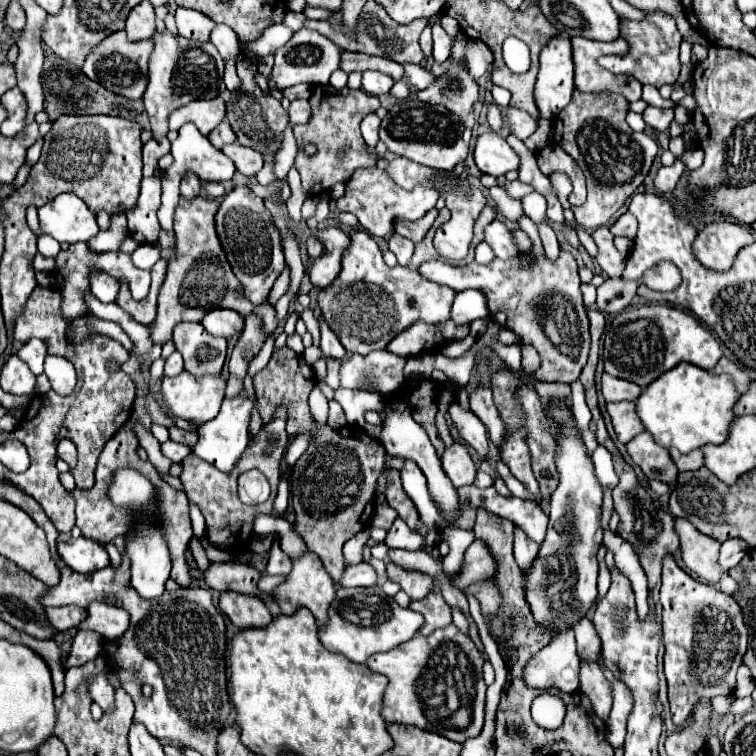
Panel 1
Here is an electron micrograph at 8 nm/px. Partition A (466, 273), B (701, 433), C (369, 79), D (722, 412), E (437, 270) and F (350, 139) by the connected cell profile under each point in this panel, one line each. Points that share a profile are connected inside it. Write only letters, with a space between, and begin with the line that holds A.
A E
B D
C
F

